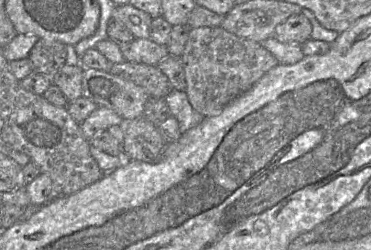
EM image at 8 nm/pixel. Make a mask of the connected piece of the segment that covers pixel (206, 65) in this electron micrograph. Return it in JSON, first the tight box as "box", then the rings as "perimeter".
{"box":[180,26,278,117],"perimeter":[[[221,26],[192,28],[180,58],[188,100],[204,117],[218,115],[233,99],[278,64],[278,60],[260,43],[239,37]]]}

